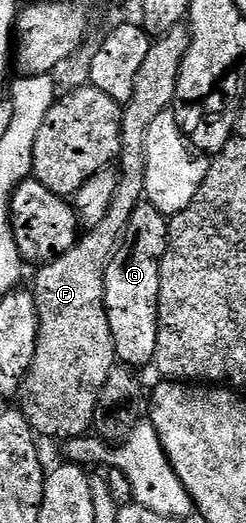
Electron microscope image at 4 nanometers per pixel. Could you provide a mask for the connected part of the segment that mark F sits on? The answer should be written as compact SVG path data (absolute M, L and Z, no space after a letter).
M185 23L171 27L171 31L153 41L147 60L135 78L135 91L121 114L119 172L107 216L99 227L88 230L71 251L36 270L37 282L31 286L31 292L37 301L39 335L35 359L19 390L19 408L34 434L42 438L66 441L86 436L92 430L99 391L118 364L105 309L105 272L125 236L132 213L145 197L147 127L172 106L188 46L189 27Z

